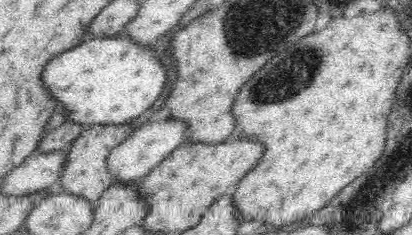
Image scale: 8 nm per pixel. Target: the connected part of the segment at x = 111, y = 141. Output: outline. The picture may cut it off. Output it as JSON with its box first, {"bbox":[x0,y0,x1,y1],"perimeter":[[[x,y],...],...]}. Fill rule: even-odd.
{"bbox":[56,122,132,203],"perimeter":[[[129,122],[120,125],[94,125],[94,127],[82,129],[79,136],[71,141],[64,151],[64,169],[60,173],[60,179],[56,188],[60,192],[72,196],[80,196],[88,203],[94,203],[112,186],[112,178],[108,172],[108,152],[113,147],[120,145],[132,132]]]}

